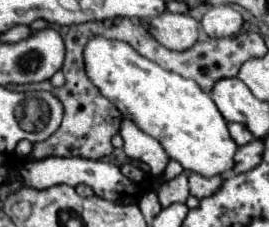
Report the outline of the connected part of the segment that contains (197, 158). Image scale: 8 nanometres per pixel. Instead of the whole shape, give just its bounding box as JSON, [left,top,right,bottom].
[83,36,237,176]

